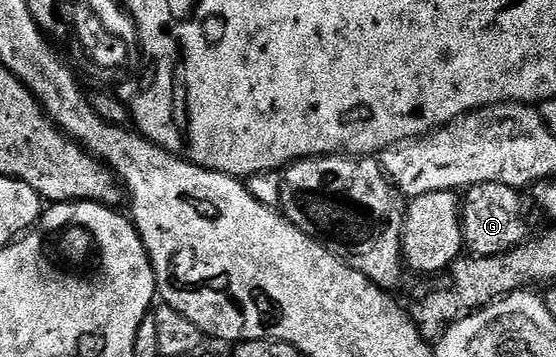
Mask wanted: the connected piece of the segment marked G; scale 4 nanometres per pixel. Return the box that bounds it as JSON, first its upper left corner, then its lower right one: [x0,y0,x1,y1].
[460,182,528,256]

